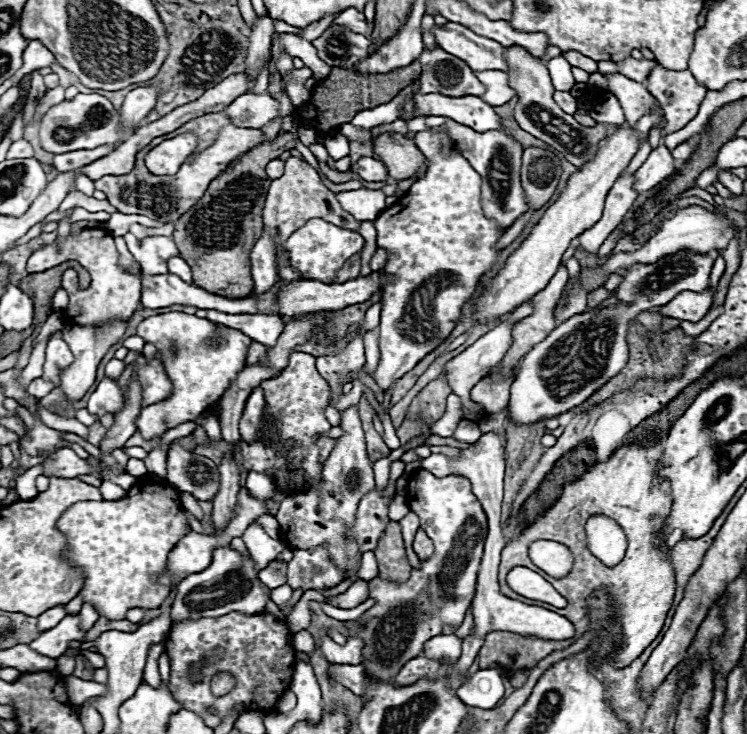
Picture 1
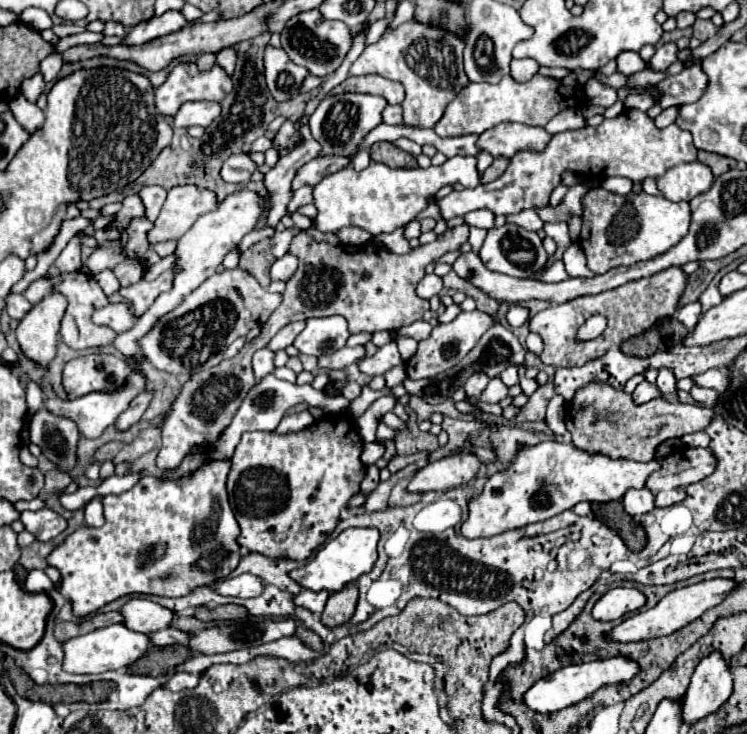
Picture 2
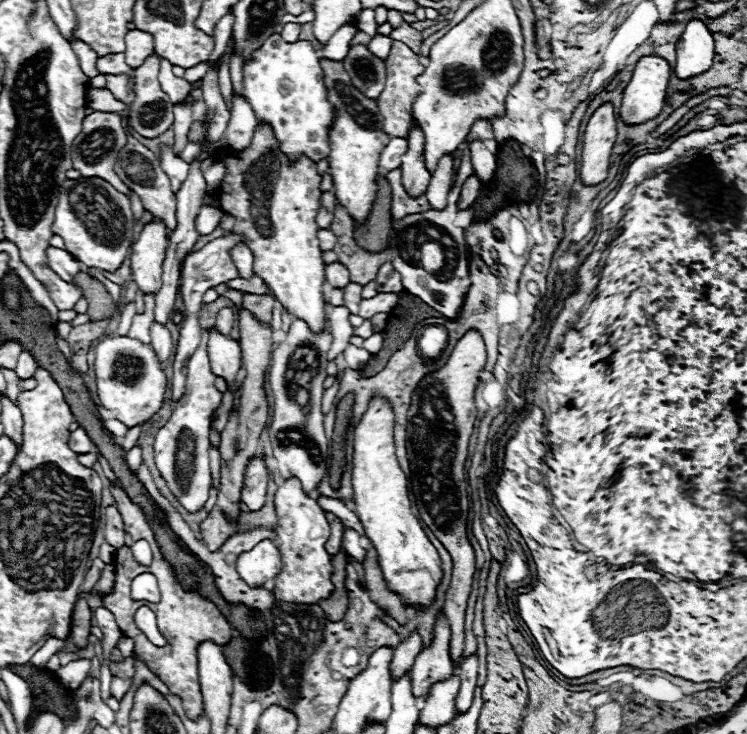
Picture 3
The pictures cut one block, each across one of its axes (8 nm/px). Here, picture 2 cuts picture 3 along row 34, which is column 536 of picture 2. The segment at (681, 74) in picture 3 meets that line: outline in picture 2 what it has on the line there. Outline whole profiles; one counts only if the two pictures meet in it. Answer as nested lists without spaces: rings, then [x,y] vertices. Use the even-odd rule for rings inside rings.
[[[610,658],[610,660],[594,660],[594,662],[584,662],[584,664],[570,664],[560,668],[558,672],[552,672],[550,676],[534,682],[526,694],[524,694],[524,704],[540,714],[548,712],[558,712],[566,706],[578,704],[590,694],[594,694],[598,688],[604,684],[618,684],[624,680],[630,680],[638,674],[638,664],[628,660],[628,658]]]

